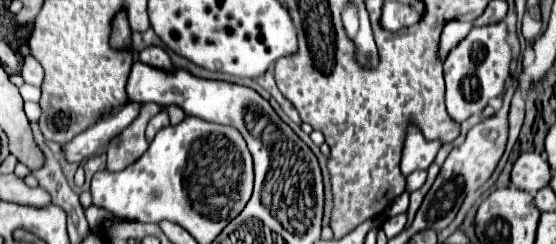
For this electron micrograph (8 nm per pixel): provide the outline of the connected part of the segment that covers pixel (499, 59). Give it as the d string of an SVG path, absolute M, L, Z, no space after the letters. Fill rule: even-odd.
M504 21L484 27L474 27L444 61L444 81L446 81L446 109L454 121L462 123L470 115L480 113L492 97L504 93L504 83L510 75L512 47L506 43L508 27Z

